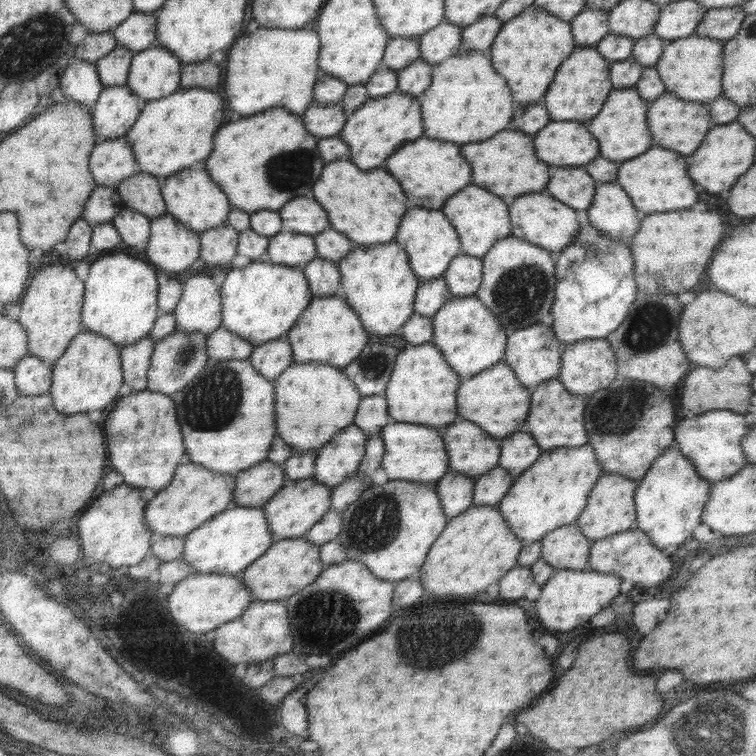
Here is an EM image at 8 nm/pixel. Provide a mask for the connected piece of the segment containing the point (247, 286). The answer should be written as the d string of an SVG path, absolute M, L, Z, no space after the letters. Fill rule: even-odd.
M263 260L254 261L244 268L231 269L220 287L220 294L221 327L242 337L253 347L287 334L314 298L306 275L300 269Z

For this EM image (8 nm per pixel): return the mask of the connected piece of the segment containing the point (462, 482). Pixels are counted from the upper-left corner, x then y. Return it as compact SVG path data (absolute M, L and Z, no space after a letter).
M448 469L434 484L444 514L451 519L467 511L473 505L475 479Z

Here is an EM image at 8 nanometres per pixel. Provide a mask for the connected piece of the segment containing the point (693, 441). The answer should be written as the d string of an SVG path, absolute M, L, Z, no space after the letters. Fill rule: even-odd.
M712 410L696 416L686 416L675 425L675 439L671 448L678 449L684 458L692 461L699 475L709 483L717 483L734 476L749 464L741 445L748 430L755 425L750 416L728 410Z

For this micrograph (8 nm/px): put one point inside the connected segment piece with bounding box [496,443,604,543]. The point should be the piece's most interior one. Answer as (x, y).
(553, 492)

